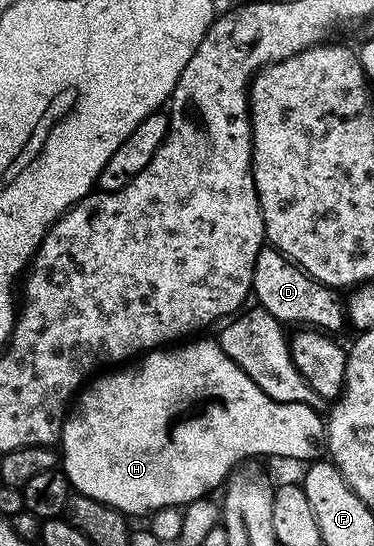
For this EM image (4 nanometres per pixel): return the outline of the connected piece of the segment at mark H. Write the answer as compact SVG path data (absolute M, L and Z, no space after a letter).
M205 337L142 354L138 367L110 370L105 373L110 375L94 378L76 396L61 426L59 440L59 463L76 494L106 503L126 517L149 517L165 508L193 503L217 486L218 490L235 468L252 455L286 455L289 459L317 461L326 454L327 423L320 410L305 403L273 400L224 352L219 342L201 338Z

